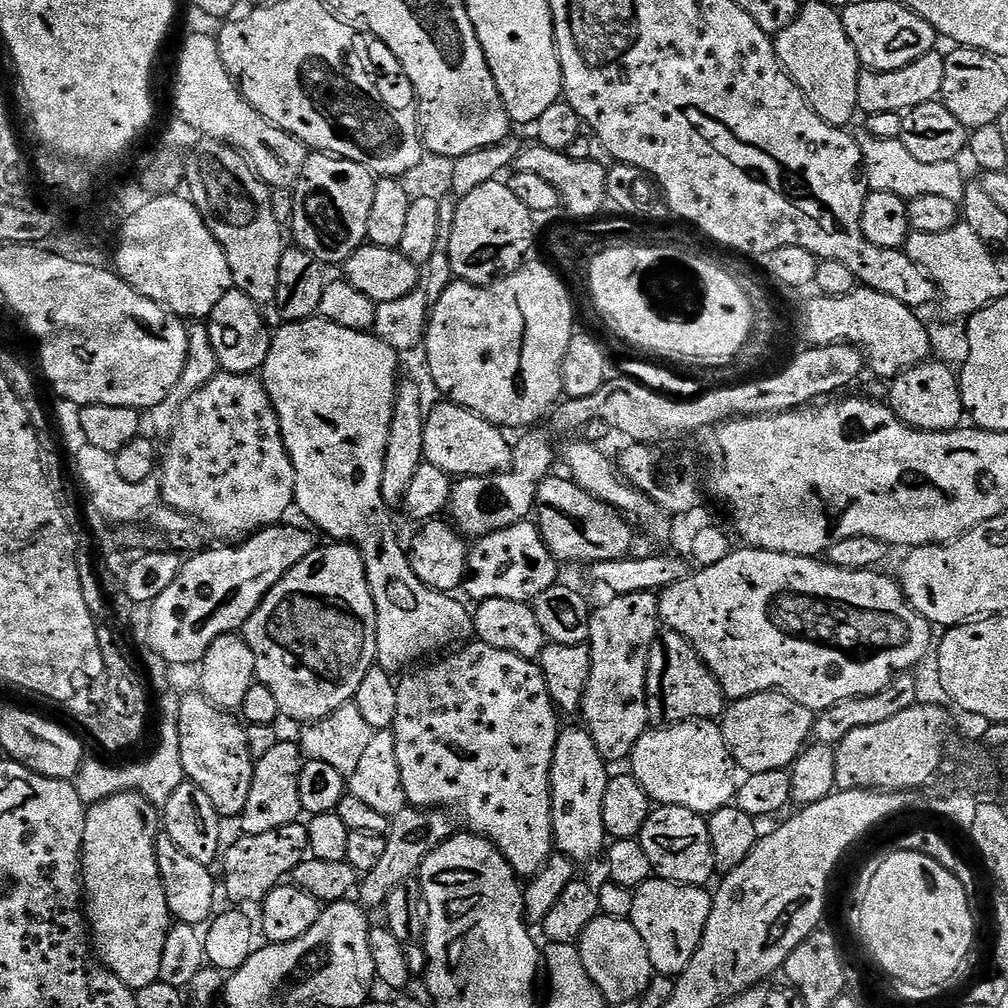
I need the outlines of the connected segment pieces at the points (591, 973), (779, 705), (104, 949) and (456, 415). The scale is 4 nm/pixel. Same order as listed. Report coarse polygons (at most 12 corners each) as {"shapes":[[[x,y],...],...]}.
{"shapes":[[[597,916],[580,935],[586,974],[609,1005],[654,975],[631,919]],[[784,692],[733,700],[719,721],[741,773],[791,769],[814,714]],[[137,792],[84,813],[82,896],[100,963],[164,972],[162,816]],[[440,402],[424,421],[424,458],[449,477],[512,462],[505,433]]]}

